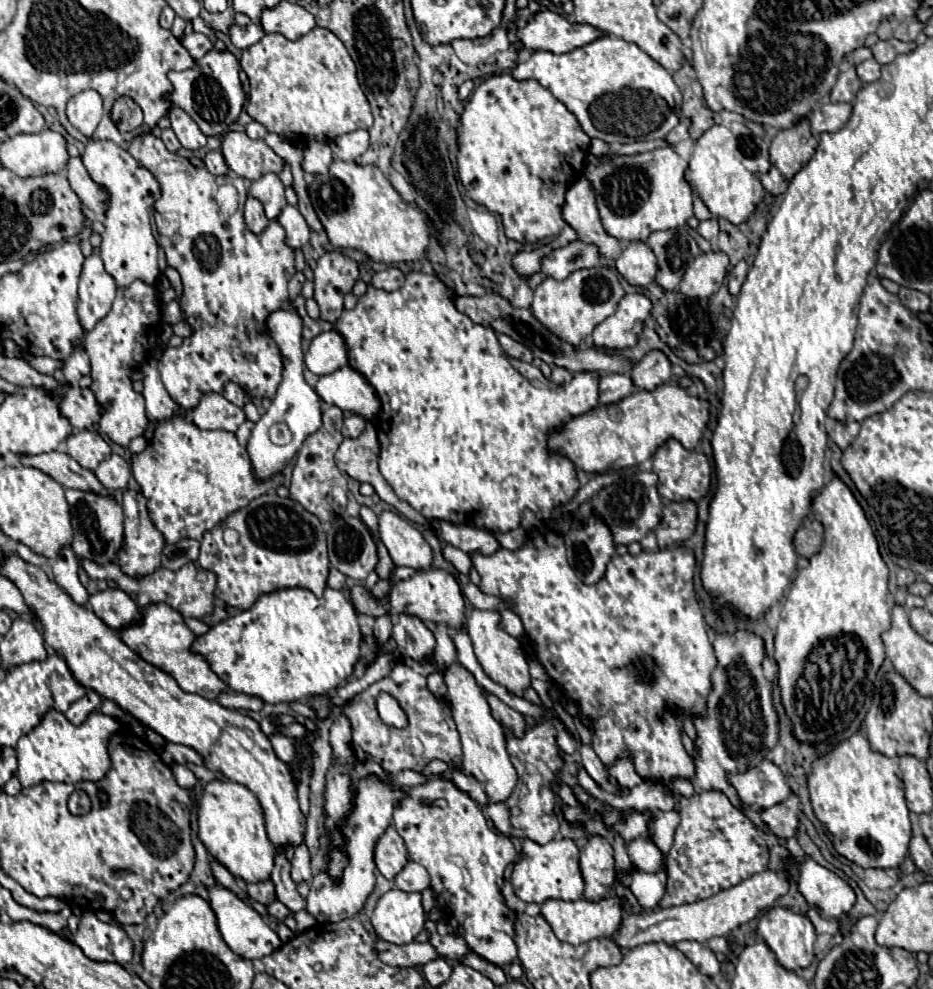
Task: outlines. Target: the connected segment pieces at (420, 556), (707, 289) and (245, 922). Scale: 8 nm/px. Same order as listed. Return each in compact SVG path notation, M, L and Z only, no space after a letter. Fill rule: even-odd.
M383 512L379 516L379 534L395 566L409 566L415 570L431 568L431 546L425 542L421 532L399 514Z
M723 252L699 254L697 260L685 270L679 292L689 298L705 298L717 292L727 276L729 258Z
M215 884L215 886L207 886L207 894L209 894L209 906L217 918L217 928L221 932L225 944L235 954L253 960L253 958L269 956L269 952L275 952L281 946L279 936L269 928L269 924L249 904L245 904L241 898L237 898L231 890Z

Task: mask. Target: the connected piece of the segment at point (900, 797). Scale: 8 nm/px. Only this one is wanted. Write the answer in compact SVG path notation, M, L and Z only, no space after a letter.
M857 730L811 764L807 782L815 816L831 834L841 856L861 868L899 868L909 854L911 822L893 758L873 752L867 738Z

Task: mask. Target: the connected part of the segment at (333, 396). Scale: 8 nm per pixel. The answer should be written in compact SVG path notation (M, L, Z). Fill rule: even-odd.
M349 366L321 376L315 384L315 392L323 402L359 414L367 420L371 420L377 414L377 408L381 408L381 404L377 404L373 386Z

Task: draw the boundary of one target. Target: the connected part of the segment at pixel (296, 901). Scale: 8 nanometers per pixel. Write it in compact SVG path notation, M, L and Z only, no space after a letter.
M275 848L275 866L271 872L271 880L277 888L277 900L283 902L289 910L299 912L299 910L305 910L305 898L299 896L297 884L289 876L289 868L291 864L285 858L285 852L281 848Z

